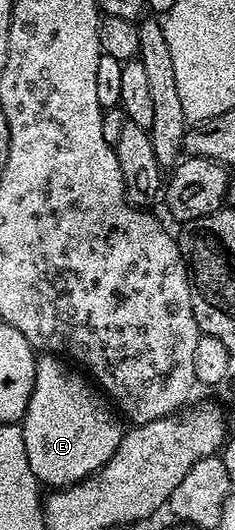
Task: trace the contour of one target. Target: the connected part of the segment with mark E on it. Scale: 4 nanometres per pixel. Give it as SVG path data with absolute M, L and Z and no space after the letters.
M55 354L40 355L35 361L33 394L21 421L29 470L40 485L55 490L93 475L113 458L121 442L125 428L118 419L108 397L78 367Z

